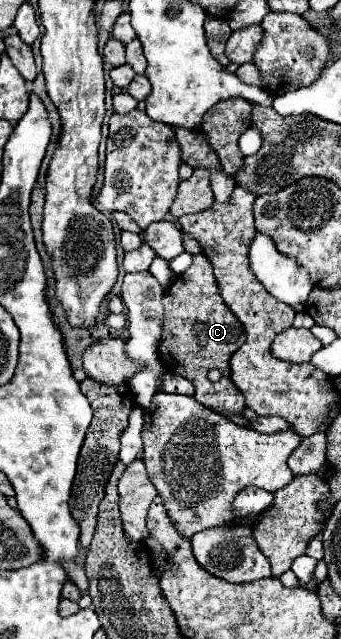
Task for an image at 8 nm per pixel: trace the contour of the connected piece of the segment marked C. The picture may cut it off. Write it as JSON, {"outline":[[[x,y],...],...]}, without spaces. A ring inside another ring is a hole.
{"outline":[[[194,254],[192,266],[174,278],[164,294],[164,334],[160,344],[160,360],[166,370],[178,372],[188,378],[196,392],[196,402],[210,410],[226,414],[242,414],[246,408],[244,396],[234,388],[230,380],[230,356],[244,344],[244,328],[224,304],[218,294],[218,286],[212,274],[212,264],[204,254]],[[218,368],[222,378],[218,382],[208,380],[208,372]]]}

